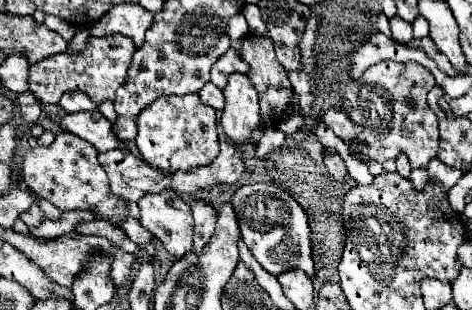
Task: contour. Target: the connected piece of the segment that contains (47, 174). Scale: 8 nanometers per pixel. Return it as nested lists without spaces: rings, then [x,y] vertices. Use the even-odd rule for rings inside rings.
[[[61,132],[55,136],[51,146],[35,146],[27,150],[23,156],[23,182],[61,210],[93,210],[101,218],[119,224],[119,220],[127,216],[125,198],[109,194],[107,174],[101,168],[97,156],[99,152],[93,144],[69,132]]]

